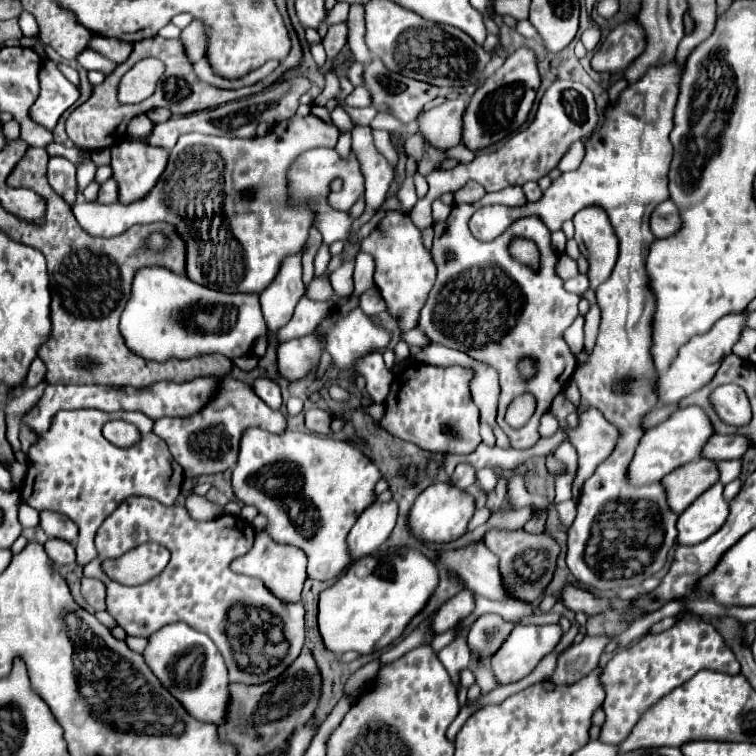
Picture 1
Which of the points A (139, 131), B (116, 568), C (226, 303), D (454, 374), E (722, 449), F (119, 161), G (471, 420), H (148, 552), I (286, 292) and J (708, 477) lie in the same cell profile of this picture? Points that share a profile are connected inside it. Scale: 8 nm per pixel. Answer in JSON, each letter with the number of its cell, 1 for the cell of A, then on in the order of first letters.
{"A":1,"B":2,"C":3,"D":4,"E":5,"F":6,"G":4,"H":2,"I":7,"J":8}

